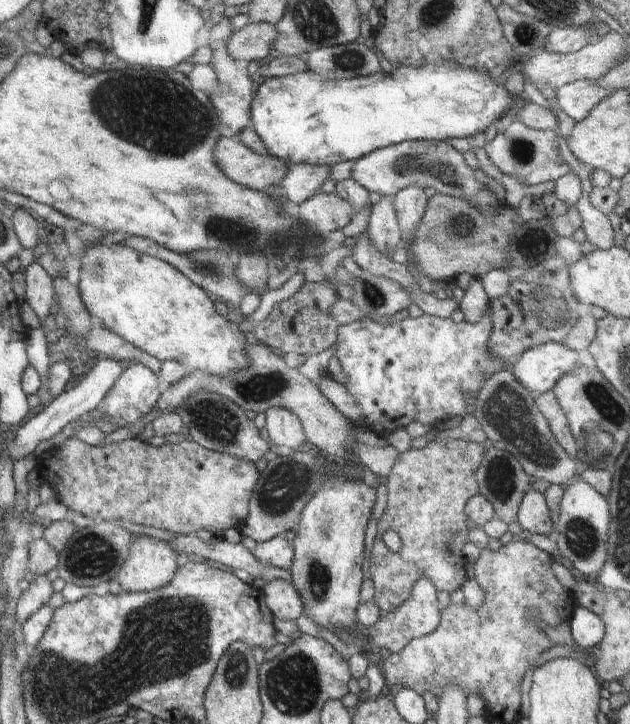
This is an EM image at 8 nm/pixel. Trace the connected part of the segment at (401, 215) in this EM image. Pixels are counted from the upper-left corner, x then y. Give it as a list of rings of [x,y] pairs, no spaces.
[[[408,185],[393,196],[403,236],[401,246],[409,245],[412,240],[411,234],[415,231],[415,226],[424,214],[428,200],[424,189],[420,185]]]

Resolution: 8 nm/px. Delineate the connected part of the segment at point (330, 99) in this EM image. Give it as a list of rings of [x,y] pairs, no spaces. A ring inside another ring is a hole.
[[[445,61],[442,65],[418,65],[397,67],[393,74],[378,72],[367,77],[354,77],[353,79],[328,79],[320,78],[316,73],[306,70],[306,72],[296,73],[283,77],[267,77],[259,86],[258,91],[254,94],[251,104],[251,119],[253,128],[258,133],[258,136],[265,144],[267,151],[273,157],[286,163],[306,163],[311,165],[326,165],[332,167],[338,162],[346,162],[346,160],[358,160],[366,156],[373,150],[387,147],[393,144],[400,144],[404,141],[444,141],[449,138],[468,138],[475,136],[477,132],[484,131],[496,120],[500,120],[510,108],[512,98],[506,93],[506,88],[503,85],[503,79],[496,82],[490,79],[487,75],[483,75],[472,69],[461,69],[456,64],[450,61]]]

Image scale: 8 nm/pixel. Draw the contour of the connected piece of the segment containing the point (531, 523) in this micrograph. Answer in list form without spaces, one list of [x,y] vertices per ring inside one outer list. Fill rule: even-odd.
[[[533,488],[528,490],[520,501],[515,528],[553,537],[554,524],[551,520],[544,495]]]

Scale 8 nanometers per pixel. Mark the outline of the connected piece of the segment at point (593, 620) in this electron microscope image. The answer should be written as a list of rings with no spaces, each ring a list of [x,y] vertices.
[[[578,606],[573,610],[570,624],[575,646],[578,648],[594,648],[605,636],[605,624],[602,619],[586,607]]]

